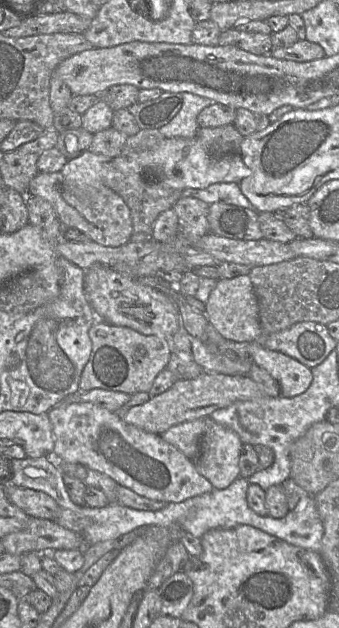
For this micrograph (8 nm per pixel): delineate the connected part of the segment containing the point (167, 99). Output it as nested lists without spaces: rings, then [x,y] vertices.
[[[163,92],[157,99],[137,102],[129,110],[140,130],[160,129],[176,116],[182,105],[182,93]]]

